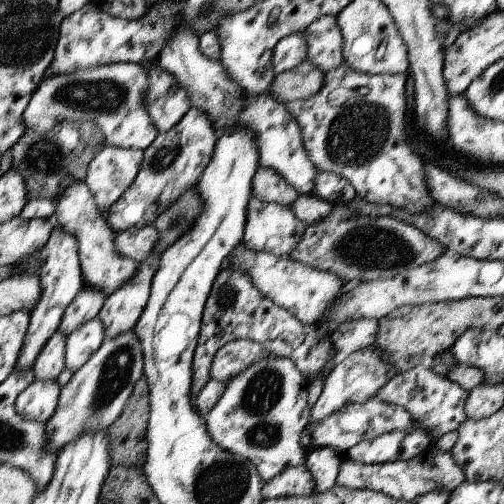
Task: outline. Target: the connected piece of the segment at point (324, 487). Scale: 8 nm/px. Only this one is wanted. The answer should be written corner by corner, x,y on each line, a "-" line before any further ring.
312,448
307,452
305,468
310,472
316,495
330,491
336,485
339,467
345,455
336,453
332,448

